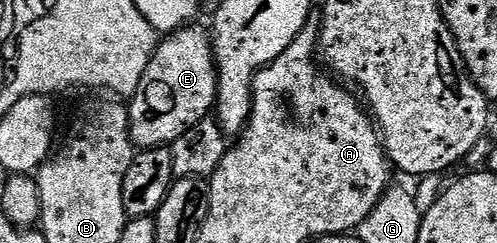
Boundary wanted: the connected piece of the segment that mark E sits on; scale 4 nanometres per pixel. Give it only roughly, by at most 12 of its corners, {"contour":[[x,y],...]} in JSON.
{"contour":[[207,29],[169,33],[128,104],[135,149],[211,115]]}

